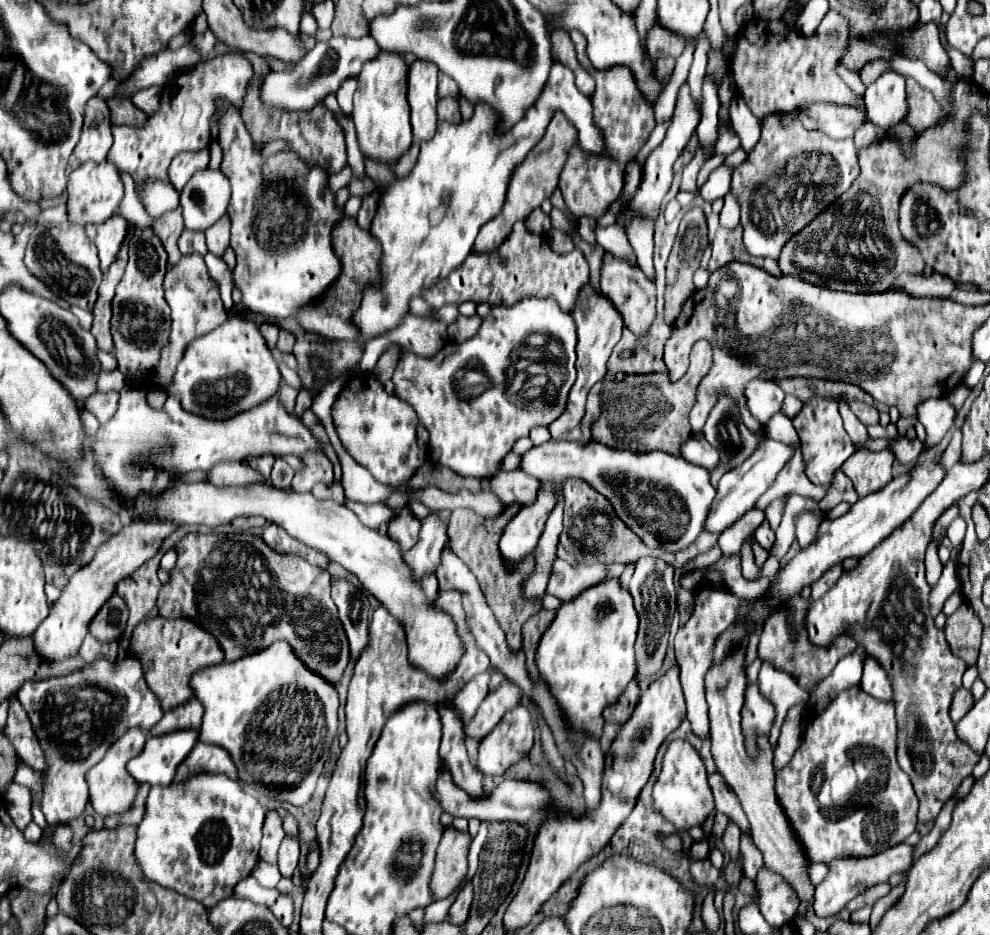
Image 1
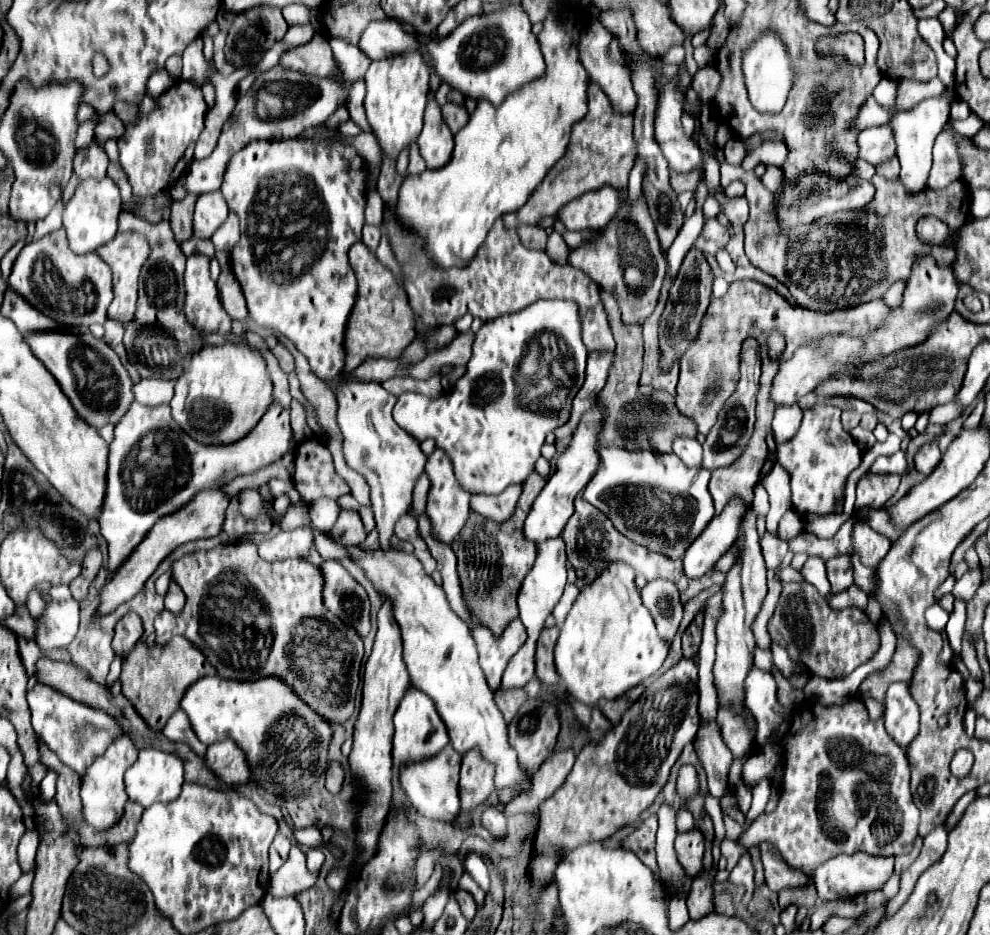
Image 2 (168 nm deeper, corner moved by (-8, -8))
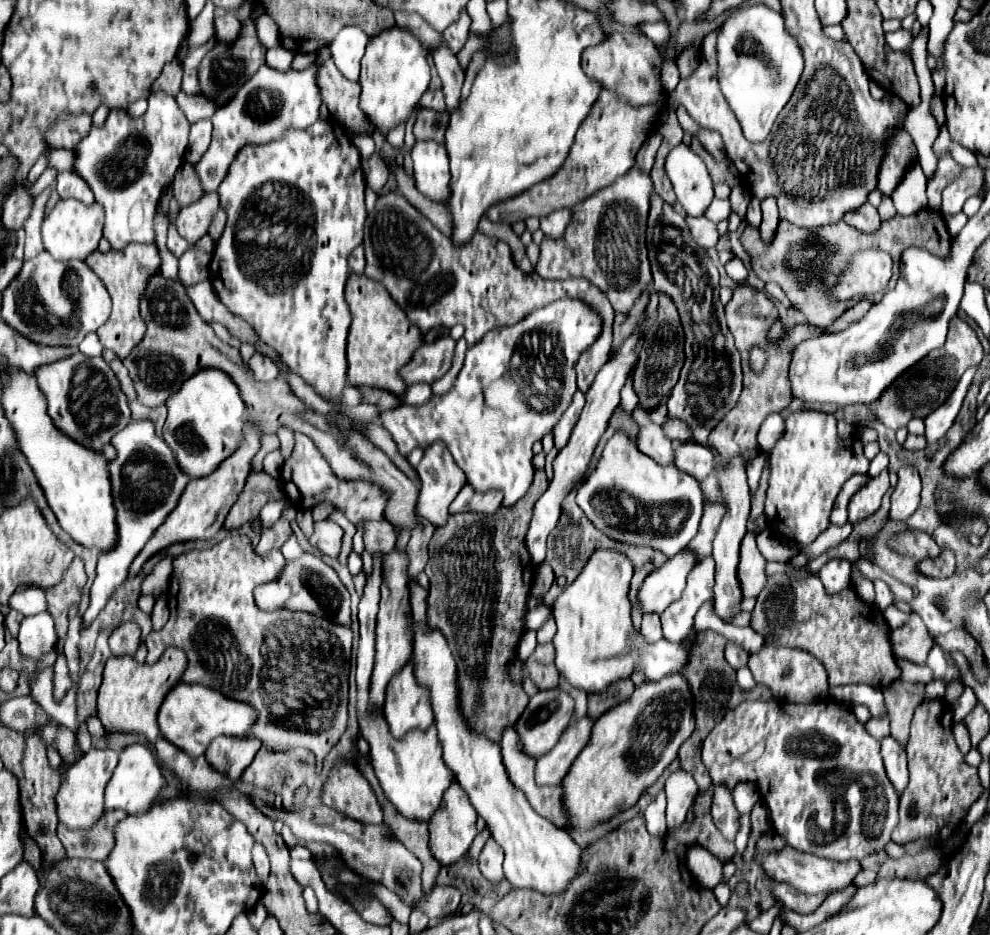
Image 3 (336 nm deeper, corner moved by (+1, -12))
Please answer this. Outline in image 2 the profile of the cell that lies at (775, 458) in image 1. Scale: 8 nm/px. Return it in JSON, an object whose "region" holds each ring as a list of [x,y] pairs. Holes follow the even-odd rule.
{"region":[[[732,498],[730,504],[722,510],[722,514],[710,520],[704,532],[688,546],[684,554],[684,560],[682,560],[684,576],[700,578],[708,570],[712,570],[718,558],[732,546],[744,508],[746,504],[742,500]]]}

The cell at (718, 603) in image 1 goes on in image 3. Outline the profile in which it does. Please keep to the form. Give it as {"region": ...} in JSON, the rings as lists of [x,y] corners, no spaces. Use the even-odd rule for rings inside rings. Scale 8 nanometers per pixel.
{"region":[[[713,784],[713,804],[711,804],[711,816],[715,826],[723,832],[727,840],[735,840],[735,834],[739,830],[739,812],[733,804],[731,792],[723,788],[723,784]]]}

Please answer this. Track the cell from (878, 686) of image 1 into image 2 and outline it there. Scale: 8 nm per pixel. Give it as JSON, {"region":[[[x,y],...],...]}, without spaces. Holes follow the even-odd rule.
{"region":[[[892,682],[886,692],[884,726],[892,740],[906,752],[918,734],[918,704],[912,700],[908,684]]]}

